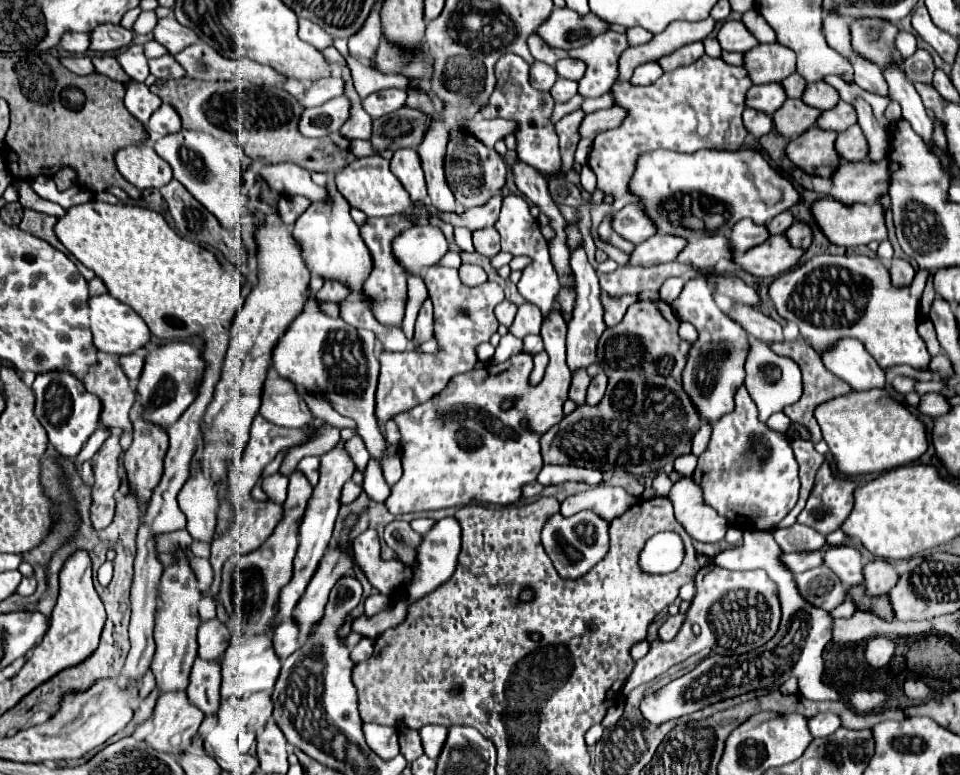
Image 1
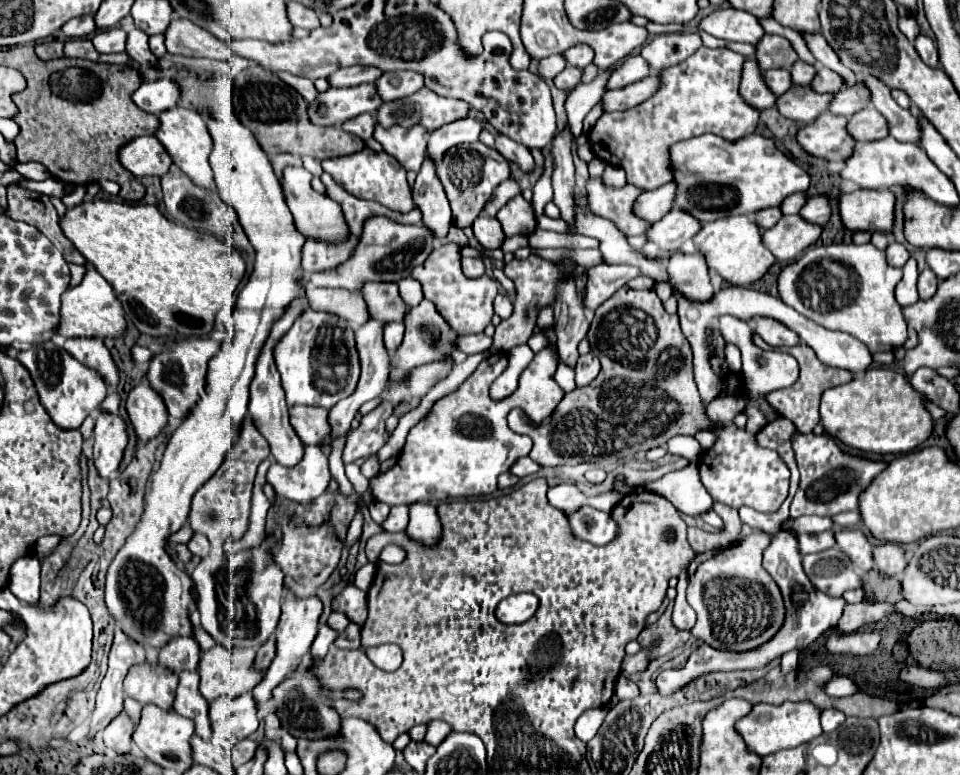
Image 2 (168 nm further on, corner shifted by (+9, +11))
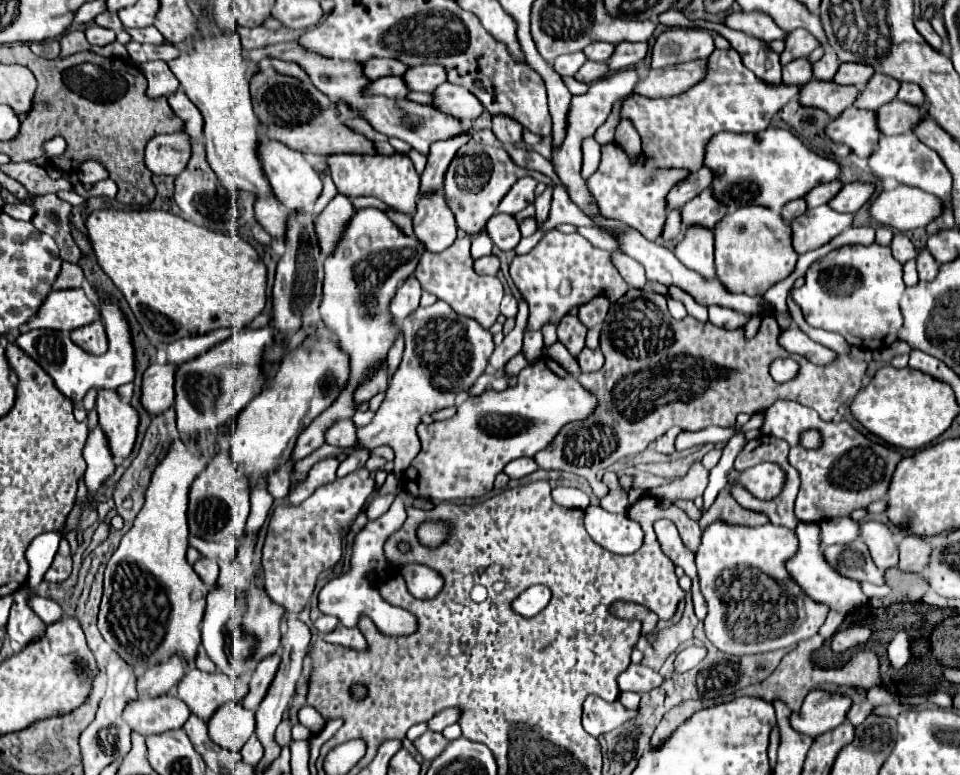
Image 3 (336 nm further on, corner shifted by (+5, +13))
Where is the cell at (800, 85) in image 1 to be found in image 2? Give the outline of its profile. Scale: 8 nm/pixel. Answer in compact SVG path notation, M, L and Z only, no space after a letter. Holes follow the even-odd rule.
M796 60L796 62L792 64L792 68L790 68L790 76L792 76L794 84L806 86L806 84L810 84L810 80L814 78L814 74L816 74L816 68L810 66L810 64L806 64L806 62L802 62L802 60Z

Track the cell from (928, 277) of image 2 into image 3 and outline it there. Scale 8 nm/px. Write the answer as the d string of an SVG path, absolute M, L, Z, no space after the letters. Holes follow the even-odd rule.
M924 248L924 250L920 250L920 252L916 254L916 266L918 266L918 276L920 276L920 280L930 282L930 280L934 280L936 274L938 274L938 262L936 262L934 256L928 252L928 248Z

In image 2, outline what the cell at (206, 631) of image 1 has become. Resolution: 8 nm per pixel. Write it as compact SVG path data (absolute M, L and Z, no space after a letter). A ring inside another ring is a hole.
M176 636L160 650L158 662L162 662L166 668L174 672L196 670L200 654L200 644L194 636Z

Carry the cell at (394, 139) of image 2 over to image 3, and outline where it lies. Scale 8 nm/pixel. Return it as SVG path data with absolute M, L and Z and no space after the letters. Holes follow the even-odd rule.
M298 40L282 42L282 44L272 44L266 48L250 50L248 58L254 62L260 62L264 56L280 58L280 60L290 60L302 66L302 70L308 74L310 82L324 92L332 100L342 100L348 104L352 110L354 118L366 120L374 130L386 134L386 136L396 136L404 142L408 142L414 150L428 154L428 148L432 142L454 138L458 134L468 132L468 128L462 126L454 116L442 114L442 110L436 110L432 104L416 104L408 98L386 98L386 96L368 96L366 88L372 84L366 76L362 76L362 64L360 62L346 62L346 60L336 60L336 58L322 58L320 54L314 54L306 50L304 46L298 46Z

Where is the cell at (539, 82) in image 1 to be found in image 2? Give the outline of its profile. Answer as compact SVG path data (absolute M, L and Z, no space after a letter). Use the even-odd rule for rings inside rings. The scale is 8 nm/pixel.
M548 56L548 58L542 58L540 62L538 62L538 74L542 76L542 78L554 78L558 72L562 72L564 70L564 66L566 66L566 60L562 58L562 56Z

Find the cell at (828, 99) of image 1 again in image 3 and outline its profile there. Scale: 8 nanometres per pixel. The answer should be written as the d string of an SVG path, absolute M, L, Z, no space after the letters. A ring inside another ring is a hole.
M844 62L844 64L840 64L840 70L834 76L834 82L838 82L838 84L854 84L858 88L864 88L872 74L874 74L874 68L870 68L866 64Z

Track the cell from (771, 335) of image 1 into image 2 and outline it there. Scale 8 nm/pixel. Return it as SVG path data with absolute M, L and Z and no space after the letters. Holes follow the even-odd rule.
M758 316L752 322L754 322L754 334L764 338L772 346L794 346L800 342L800 338L792 330L788 330L784 324L778 324L776 320Z

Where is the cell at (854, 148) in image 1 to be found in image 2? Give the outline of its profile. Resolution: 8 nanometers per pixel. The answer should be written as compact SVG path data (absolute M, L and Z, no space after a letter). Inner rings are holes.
M868 106L862 112L856 112L848 120L848 132L850 136L854 136L856 142L868 142L868 140L886 138L888 126L884 116L874 106Z

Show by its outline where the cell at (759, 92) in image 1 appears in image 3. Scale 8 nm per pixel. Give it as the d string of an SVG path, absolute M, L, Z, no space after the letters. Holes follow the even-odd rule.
M796 58L794 62L782 68L782 82L784 84L798 84L804 86L812 80L812 64L808 58Z

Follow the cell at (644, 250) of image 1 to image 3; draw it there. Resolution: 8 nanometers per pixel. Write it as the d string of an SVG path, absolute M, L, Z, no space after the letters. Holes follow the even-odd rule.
M706 188L702 194L692 198L682 206L682 222L684 224L702 224L706 228L714 228L718 220L722 220L726 214L726 206L710 194L710 188Z

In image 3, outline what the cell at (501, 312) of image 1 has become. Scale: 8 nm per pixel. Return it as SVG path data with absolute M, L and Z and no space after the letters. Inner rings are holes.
M506 294L502 300L502 314L506 318L516 318L518 314L518 300L512 294Z

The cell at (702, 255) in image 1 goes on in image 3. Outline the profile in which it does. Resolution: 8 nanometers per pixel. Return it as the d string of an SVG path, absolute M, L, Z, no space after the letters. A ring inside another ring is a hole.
M742 206L726 214L716 226L716 278L732 294L758 296L776 282L788 278L798 262L798 252L792 246L790 224L778 212L764 206Z

